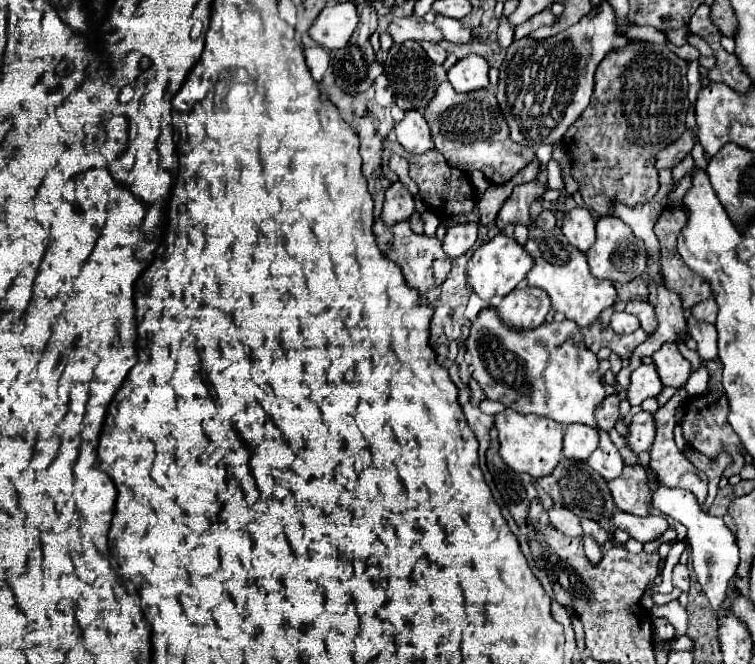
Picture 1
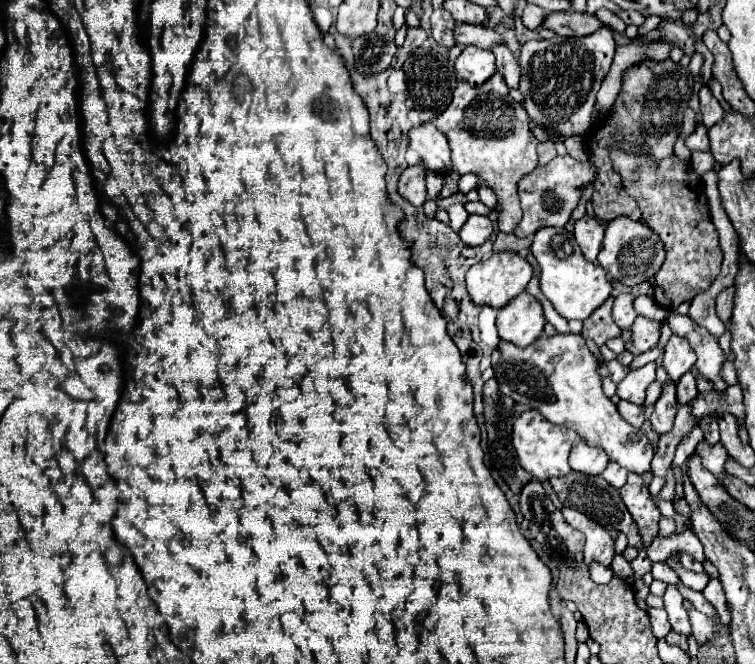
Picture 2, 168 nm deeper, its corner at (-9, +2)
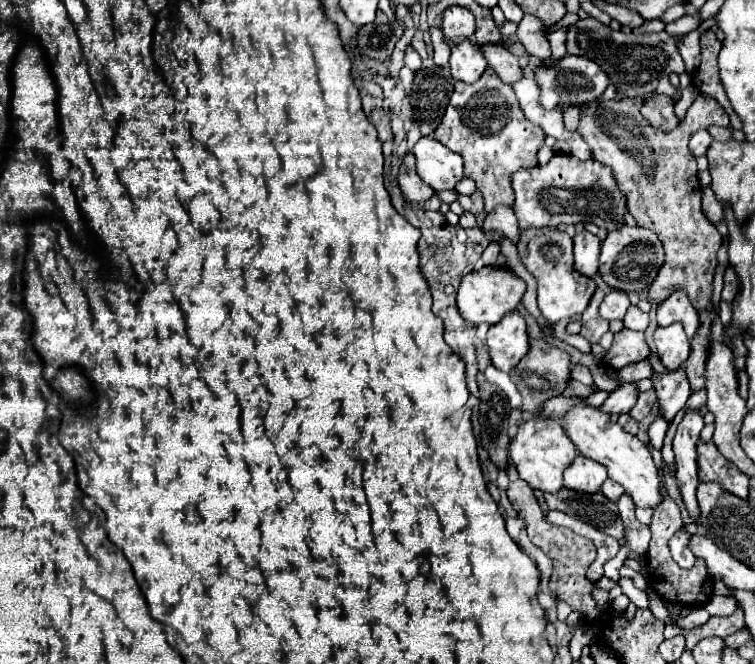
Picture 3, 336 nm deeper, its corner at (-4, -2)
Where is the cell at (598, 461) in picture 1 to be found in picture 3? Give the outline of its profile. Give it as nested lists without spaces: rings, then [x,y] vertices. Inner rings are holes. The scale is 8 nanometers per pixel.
[[[607,478],[605,480],[605,484],[603,484],[603,488],[601,488],[601,492],[609,498],[609,500],[617,500],[621,494],[623,494],[623,488],[621,488],[621,484],[617,484],[615,480],[611,480],[611,478]]]

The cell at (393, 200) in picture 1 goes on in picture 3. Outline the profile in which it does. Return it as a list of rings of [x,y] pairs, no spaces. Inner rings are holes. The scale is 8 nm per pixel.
[[[407,152],[403,158],[401,170],[399,170],[399,186],[401,186],[405,200],[409,200],[411,204],[423,204],[425,200],[429,200],[435,194],[435,190],[419,178],[419,174],[415,170],[413,152]]]

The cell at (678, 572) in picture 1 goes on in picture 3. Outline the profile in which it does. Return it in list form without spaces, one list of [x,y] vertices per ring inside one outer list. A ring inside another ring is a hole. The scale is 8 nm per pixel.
[[[679,530],[673,534],[673,538],[669,540],[669,548],[671,548],[671,556],[673,560],[681,566],[681,568],[691,568],[695,562],[695,556],[689,548],[689,536],[685,530]]]

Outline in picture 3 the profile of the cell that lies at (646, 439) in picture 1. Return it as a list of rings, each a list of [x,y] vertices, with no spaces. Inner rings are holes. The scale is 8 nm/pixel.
[[[679,368],[679,370],[667,372],[667,374],[655,374],[653,386],[657,390],[659,406],[663,408],[663,418],[667,422],[673,420],[673,416],[685,406],[689,394],[691,394],[685,370]]]

